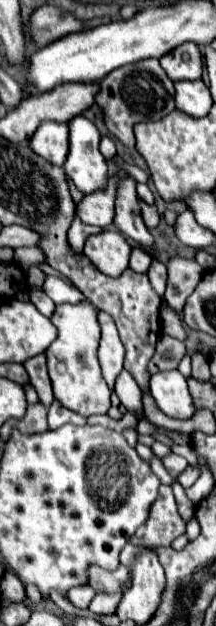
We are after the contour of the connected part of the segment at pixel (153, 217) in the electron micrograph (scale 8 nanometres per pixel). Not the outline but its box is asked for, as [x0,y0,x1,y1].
[138,198,159,229]

